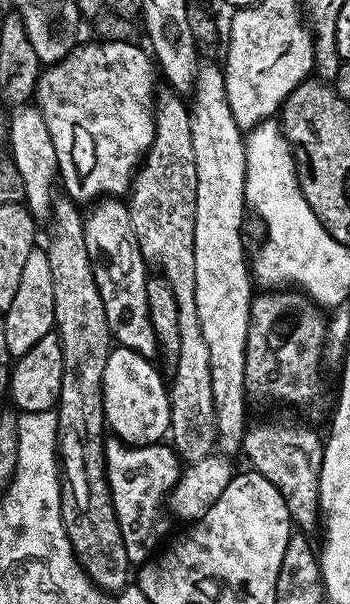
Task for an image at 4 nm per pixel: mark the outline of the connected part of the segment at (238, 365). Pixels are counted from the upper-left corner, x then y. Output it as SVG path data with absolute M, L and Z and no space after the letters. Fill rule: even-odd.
M203 62L197 71L193 85L192 100L190 103L190 124L192 125L192 147L196 162L196 218L193 222L193 252L195 254L195 280L196 280L196 313L200 317L200 329L204 332L204 342L208 344L208 366L212 369L212 405L216 409L216 429L218 430L217 450L225 456L233 456L242 446L242 438L248 429L246 423L246 342L248 341L248 325L250 324L250 301L252 290L252 271L248 266L248 255L242 245L242 223L244 209L246 210L246 145L243 128L232 116L231 106L228 105L225 70L218 64Z

